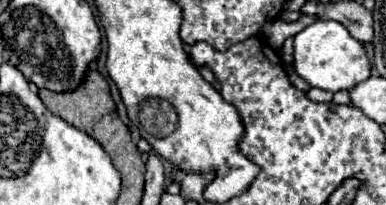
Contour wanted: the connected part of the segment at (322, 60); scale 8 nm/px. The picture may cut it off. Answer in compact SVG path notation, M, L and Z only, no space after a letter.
M318 19L294 37L294 71L312 87L336 93L342 89L354 89L360 81L366 81L370 77L370 63L364 45L358 43L344 25Z

